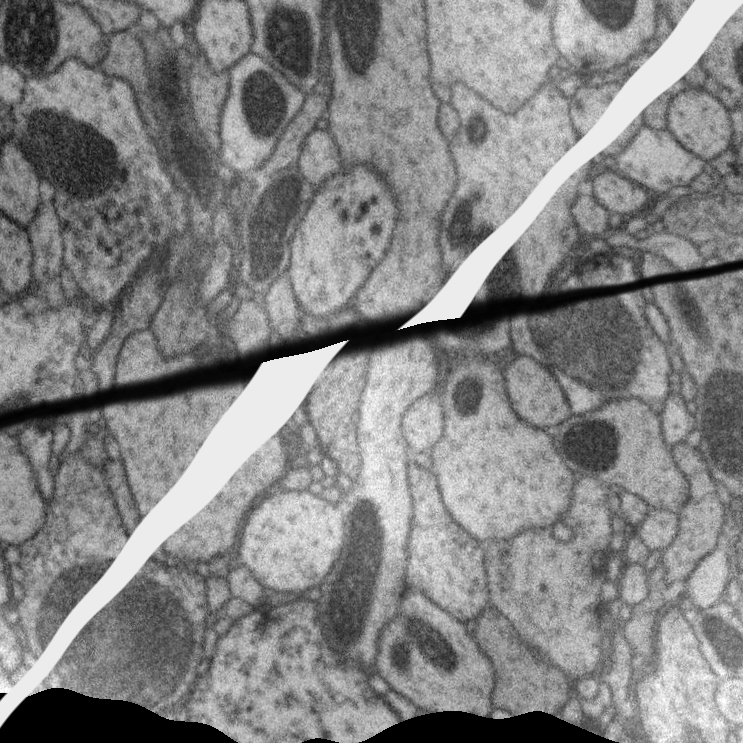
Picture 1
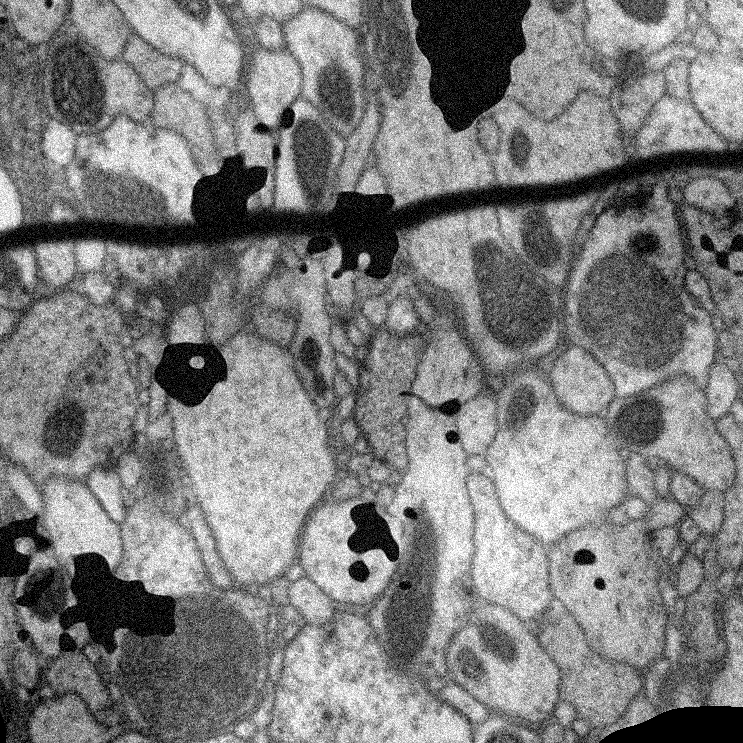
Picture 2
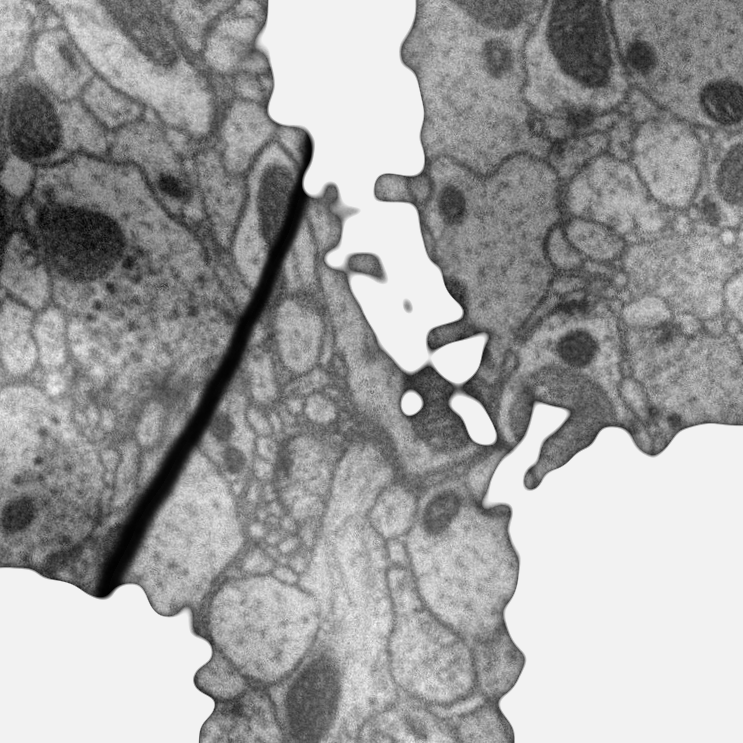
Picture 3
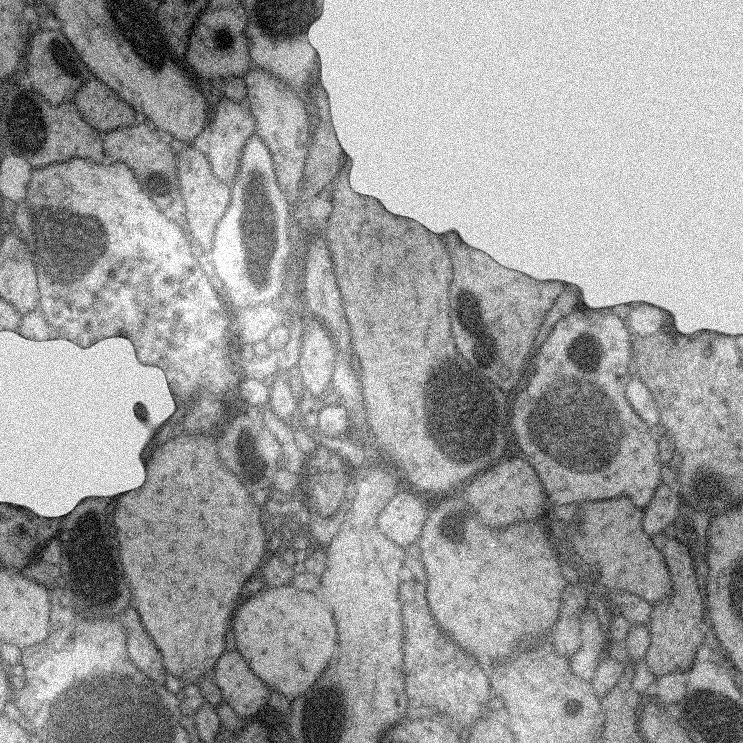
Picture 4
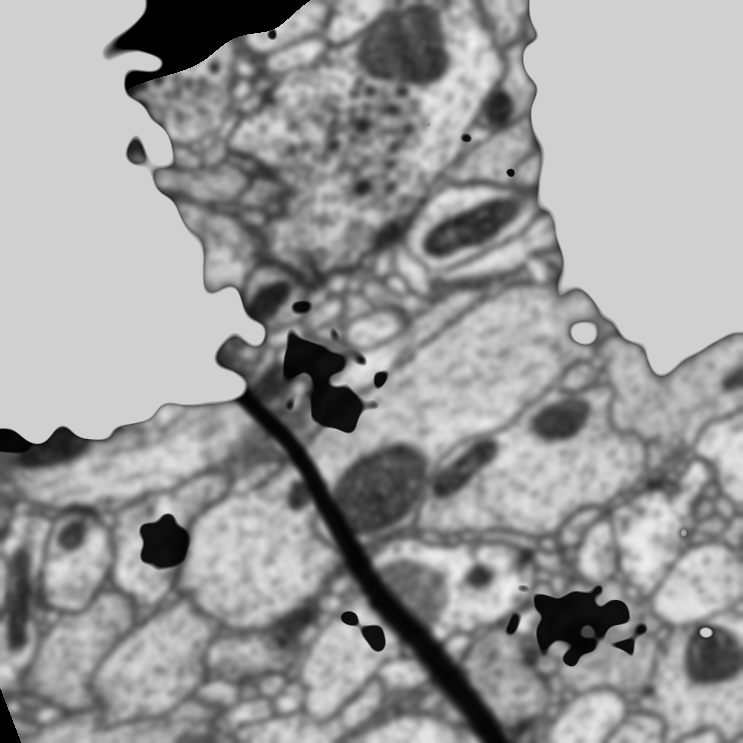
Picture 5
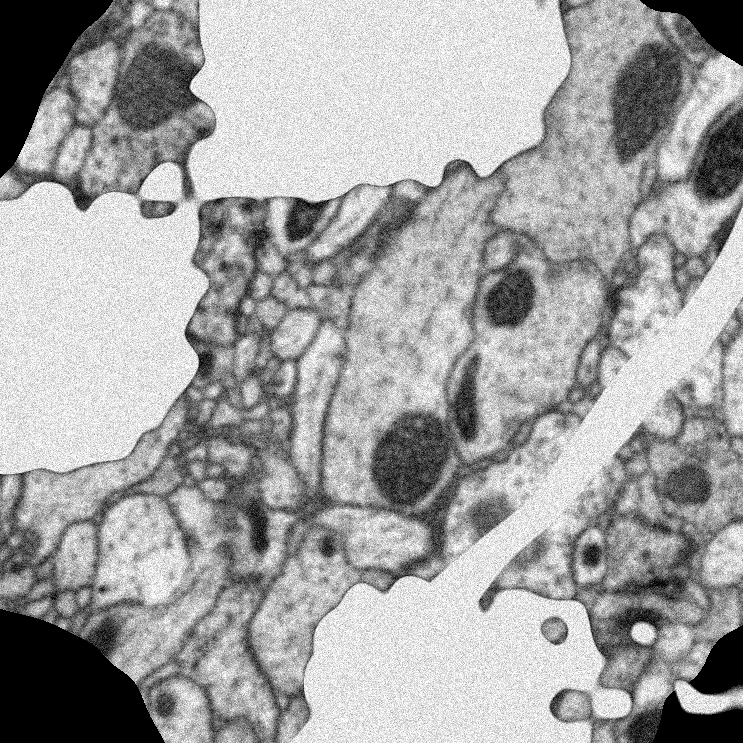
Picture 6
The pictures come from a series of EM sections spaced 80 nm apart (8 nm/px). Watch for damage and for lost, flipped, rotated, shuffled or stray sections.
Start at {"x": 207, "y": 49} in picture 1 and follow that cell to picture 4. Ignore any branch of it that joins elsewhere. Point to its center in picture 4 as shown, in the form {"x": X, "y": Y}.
{"x": 233, "y": 124}

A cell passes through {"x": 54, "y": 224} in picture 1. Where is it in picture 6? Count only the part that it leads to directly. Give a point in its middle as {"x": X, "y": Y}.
{"x": 69, "y": 160}

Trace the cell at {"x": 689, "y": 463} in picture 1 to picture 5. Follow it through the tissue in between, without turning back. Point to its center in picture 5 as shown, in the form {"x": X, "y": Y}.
{"x": 284, "y": 742}

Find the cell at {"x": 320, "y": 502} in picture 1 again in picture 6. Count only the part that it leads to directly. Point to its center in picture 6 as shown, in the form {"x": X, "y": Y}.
{"x": 143, "y": 558}

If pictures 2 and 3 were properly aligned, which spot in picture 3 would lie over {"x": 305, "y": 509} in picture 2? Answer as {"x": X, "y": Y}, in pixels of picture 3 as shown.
{"x": 210, "y": 576}

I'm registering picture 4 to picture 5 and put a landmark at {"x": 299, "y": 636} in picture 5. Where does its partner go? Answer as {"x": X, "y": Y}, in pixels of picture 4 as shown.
{"x": 586, "y": 590}

